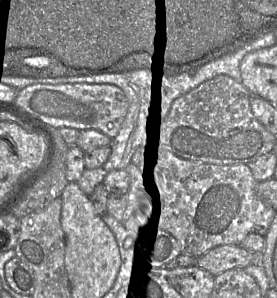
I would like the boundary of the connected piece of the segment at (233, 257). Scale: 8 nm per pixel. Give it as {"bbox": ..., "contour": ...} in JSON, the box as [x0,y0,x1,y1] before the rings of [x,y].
{"bbox":[196,244,259,275],"contour":[[[226,244],[216,246],[197,259],[196,265],[212,275],[232,269],[234,267],[246,267],[259,262],[259,254],[256,254],[242,245]]]}

